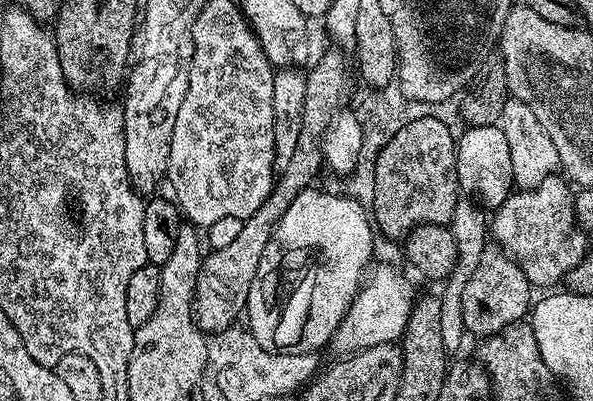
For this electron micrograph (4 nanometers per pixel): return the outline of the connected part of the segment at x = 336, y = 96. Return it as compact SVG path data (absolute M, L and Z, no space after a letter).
M332 49L327 51L310 70L307 70L307 77L305 79L307 92L303 100L303 132L299 132L299 145L295 147L295 153L291 156L291 160L283 164L282 170L285 171L282 174L280 171L269 199L250 218L242 221L239 228L239 236L234 243L227 244L227 248L219 248L204 255L201 271L195 286L195 296L193 297L193 317L197 319L197 327L204 330L206 335L212 336L221 330L226 330L227 327L234 325L240 319L237 317L242 317L245 314L245 305L249 299L251 284L255 280L255 272L259 272L259 260L263 256L263 248L267 248L267 244L273 235L273 230L277 227L277 222L283 216L283 212L287 212L287 208L291 208L291 203L295 201L295 196L299 196L299 192L310 189L316 183L313 181L316 180L317 173L323 170L321 139L325 136L325 129L333 122L338 111L342 109L341 104L348 100L349 89L353 86L353 78L349 75L349 64L351 68L350 59L348 62L345 59L348 57L340 49Z

